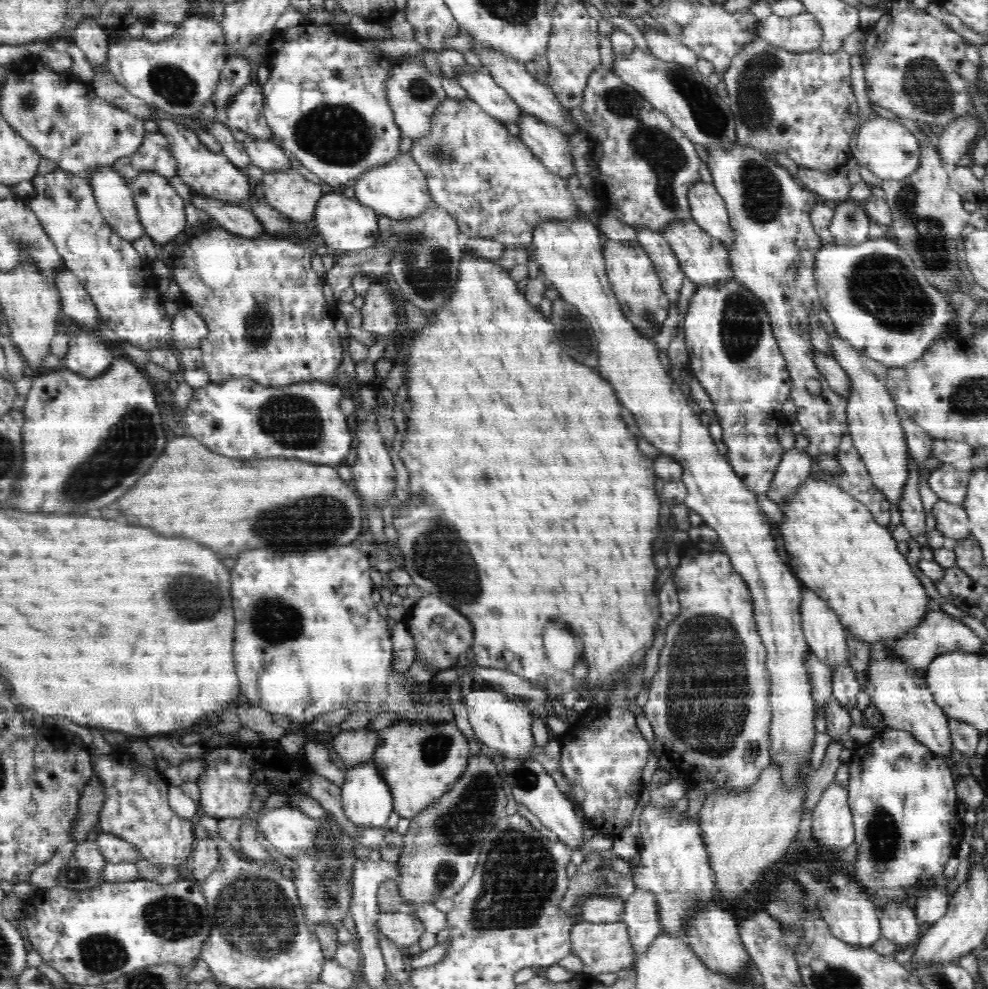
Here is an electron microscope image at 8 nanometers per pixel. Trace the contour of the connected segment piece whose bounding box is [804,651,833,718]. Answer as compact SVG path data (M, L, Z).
M810 651L804 663L806 663L804 666L806 666L808 671L808 682L812 687L813 698L820 708L819 712L826 718L825 704L827 700L833 697L831 670L829 666L823 664L812 651Z

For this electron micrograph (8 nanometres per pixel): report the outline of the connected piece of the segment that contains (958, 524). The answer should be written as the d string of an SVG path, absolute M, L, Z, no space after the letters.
M938 499L931 511L936 518L936 528L947 541L961 541L970 536L969 516L964 506Z

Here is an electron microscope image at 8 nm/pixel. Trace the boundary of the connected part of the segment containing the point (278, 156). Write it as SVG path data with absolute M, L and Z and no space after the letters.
M249 139L245 142L245 149L251 164L267 173L292 170L290 153L272 140Z

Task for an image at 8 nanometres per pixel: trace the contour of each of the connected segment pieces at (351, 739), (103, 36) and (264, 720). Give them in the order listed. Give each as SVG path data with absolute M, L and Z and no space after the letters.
M372 729L335 731L332 748L342 758L346 767L351 767L373 758L378 732Z
M92 19L80 22L75 28L74 43L82 49L86 59L96 72L98 69L107 68L107 48L109 35L98 23Z
M242 701L236 714L240 718L242 727L257 732L263 738L263 743L274 743L282 736L288 734L287 730L276 726L272 715L268 712L261 711L260 708L249 708L248 705L242 704Z

